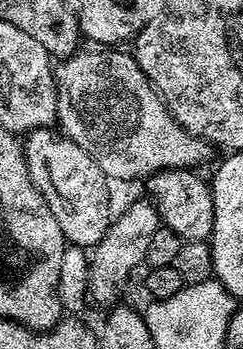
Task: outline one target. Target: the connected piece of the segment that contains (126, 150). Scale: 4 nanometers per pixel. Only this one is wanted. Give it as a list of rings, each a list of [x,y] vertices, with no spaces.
[[[120,49],[78,51],[55,64],[57,122],[61,132],[80,149],[94,158],[107,178],[116,181],[145,180],[168,169],[194,169],[206,160],[214,149],[211,144],[182,129],[169,112],[164,100],[138,65],[133,54]]]

